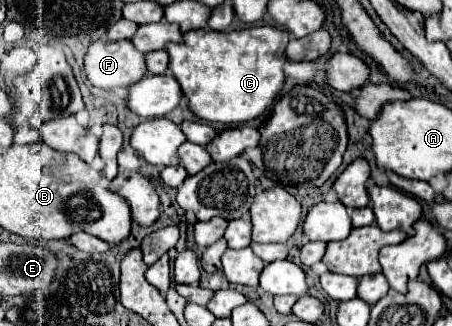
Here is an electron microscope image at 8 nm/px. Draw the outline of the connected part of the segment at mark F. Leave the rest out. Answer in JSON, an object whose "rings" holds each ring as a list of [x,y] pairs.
{"rings":[[[96,41],[88,49],[88,55],[84,59],[84,67],[86,67],[88,81],[100,89],[130,87],[132,83],[140,81],[148,71],[144,65],[144,53],[136,51],[132,41]]]}

